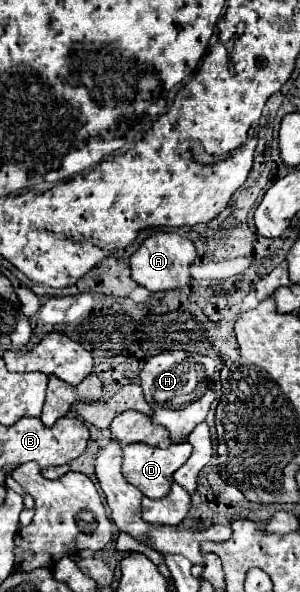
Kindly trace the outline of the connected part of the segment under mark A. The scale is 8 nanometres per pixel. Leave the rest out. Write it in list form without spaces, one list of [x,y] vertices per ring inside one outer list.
[[[155,232],[145,242],[131,254],[129,266],[131,266],[131,276],[137,284],[145,286],[151,292],[161,292],[161,290],[173,290],[173,288],[183,288],[189,284],[189,264],[195,260],[197,252],[191,240],[175,234],[175,232]]]

